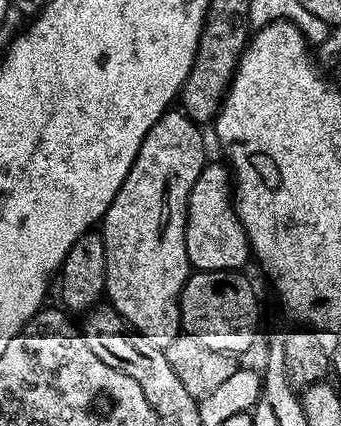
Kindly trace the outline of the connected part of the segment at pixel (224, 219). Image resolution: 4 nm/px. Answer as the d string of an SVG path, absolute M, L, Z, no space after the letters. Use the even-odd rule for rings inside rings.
M205 163L188 195L188 225L184 228L188 262L201 272L240 270L250 260L248 236L236 217L234 184L229 169L220 164Z

